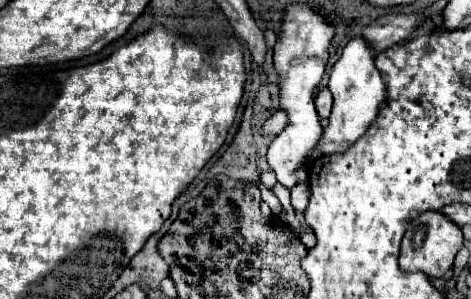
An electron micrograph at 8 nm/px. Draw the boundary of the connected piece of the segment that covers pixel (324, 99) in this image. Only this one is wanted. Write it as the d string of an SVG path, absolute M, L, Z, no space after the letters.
M322 88L314 100L316 104L316 110L320 114L320 118L328 118L330 116L330 110L332 110L332 94L328 88Z

